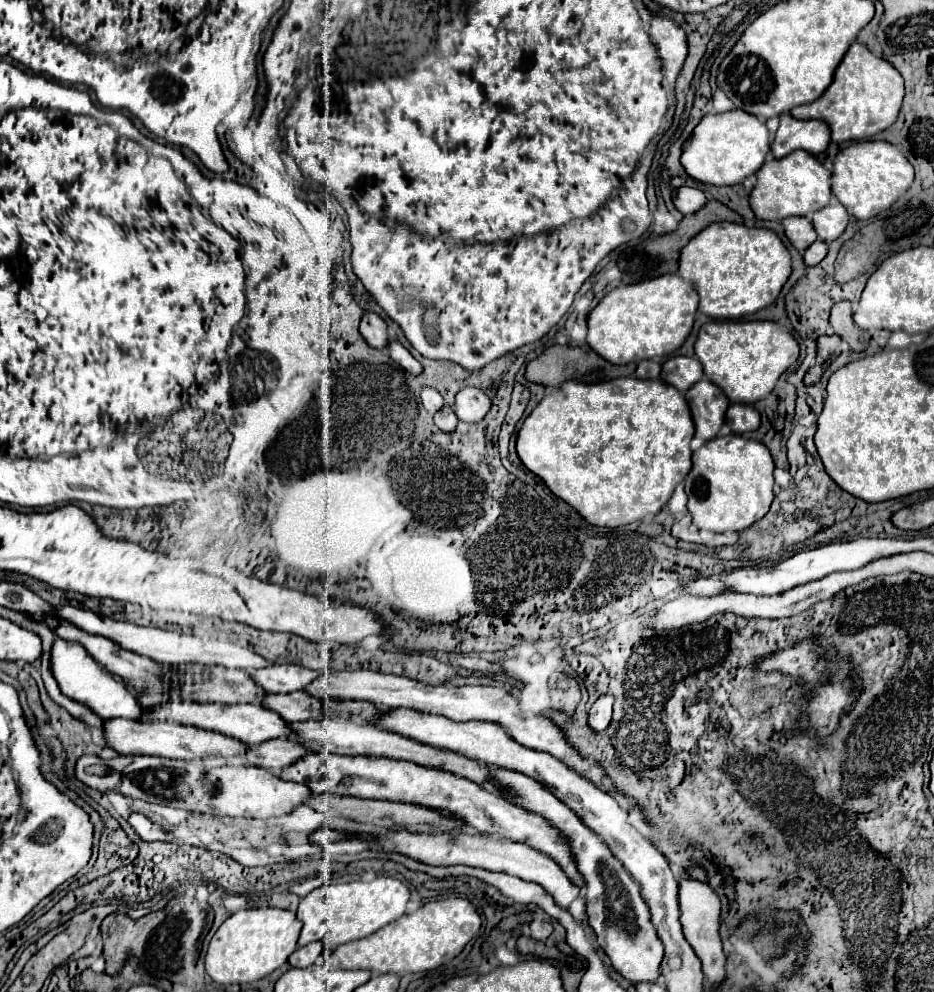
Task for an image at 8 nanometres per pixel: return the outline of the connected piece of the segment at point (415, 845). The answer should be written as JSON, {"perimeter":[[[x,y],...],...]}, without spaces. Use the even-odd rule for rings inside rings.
{"perimeter":[[[321,826],[313,834],[309,834],[309,840],[317,844],[319,848],[327,848],[335,842],[341,840],[363,840],[363,842],[375,842],[383,852],[399,852],[405,854],[413,860],[419,860],[423,864],[431,866],[453,866],[453,864],[467,864],[467,866],[481,866],[483,870],[493,870],[493,872],[507,872],[515,874],[523,880],[535,882],[547,890],[547,894],[553,896],[553,900],[569,908],[569,904],[579,896],[581,888],[575,886],[569,876],[563,872],[563,868],[549,858],[547,854],[531,848],[529,844],[523,842],[511,842],[511,840],[497,840],[489,834],[465,834],[465,832],[443,832],[443,834],[423,834],[423,832],[407,832],[407,830],[383,830],[383,832],[367,832],[367,834],[351,834],[351,832],[339,832],[331,826]]]}

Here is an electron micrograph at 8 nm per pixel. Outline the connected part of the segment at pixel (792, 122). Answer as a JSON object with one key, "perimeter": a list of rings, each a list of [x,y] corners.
{"perimeter":[[[791,114],[779,116],[779,128],[771,142],[771,154],[783,158],[793,150],[805,150],[819,156],[831,142],[831,130],[825,120],[797,120]]]}

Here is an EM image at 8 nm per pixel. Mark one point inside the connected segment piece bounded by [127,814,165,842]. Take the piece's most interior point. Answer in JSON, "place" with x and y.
{"place":[143,827]}

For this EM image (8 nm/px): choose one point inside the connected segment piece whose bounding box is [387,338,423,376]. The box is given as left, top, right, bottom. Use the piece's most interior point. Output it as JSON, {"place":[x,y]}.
{"place":[397,351]}

